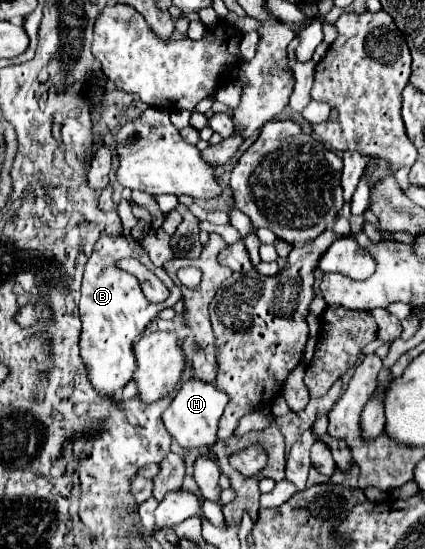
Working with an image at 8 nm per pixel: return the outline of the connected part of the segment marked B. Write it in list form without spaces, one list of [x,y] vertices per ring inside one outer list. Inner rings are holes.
[[[102,237],[96,243],[94,253],[90,255],[86,263],[84,281],[82,281],[80,355],[88,369],[88,379],[92,381],[98,395],[104,399],[112,399],[132,379],[134,369],[136,369],[136,361],[132,353],[134,339],[144,333],[144,327],[154,317],[158,317],[162,309],[172,307],[176,301],[182,299],[180,289],[172,281],[164,281],[170,291],[170,297],[162,303],[148,301],[142,289],[138,287],[138,279],[126,271],[120,271],[114,265],[122,257],[134,257],[140,263],[144,263],[152,273],[156,273],[146,251],[132,237]]]

